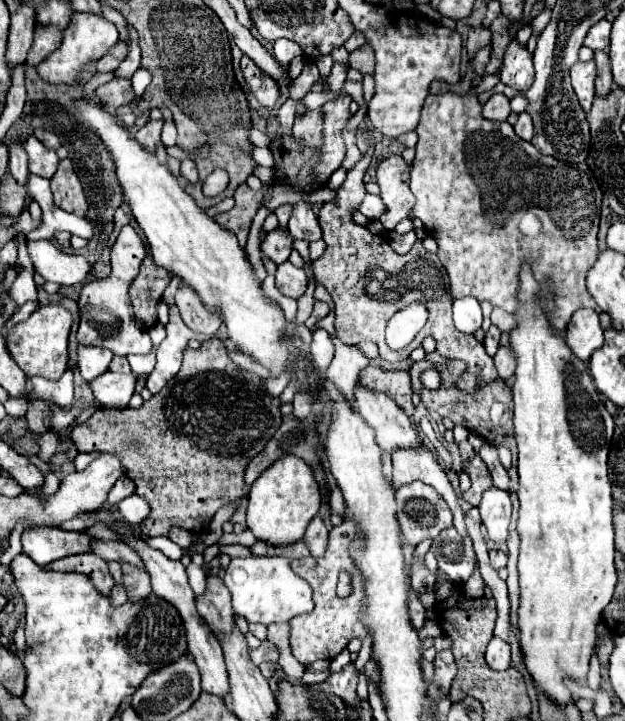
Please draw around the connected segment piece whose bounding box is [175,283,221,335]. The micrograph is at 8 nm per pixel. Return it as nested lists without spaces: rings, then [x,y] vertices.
[[[187,283],[179,285],[175,293],[175,303],[189,329],[197,333],[207,333],[207,335],[213,335],[219,329],[221,325],[219,315],[215,315],[215,311],[209,311],[209,307],[201,301],[195,289],[191,289]]]

